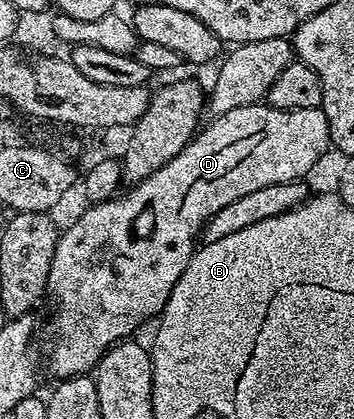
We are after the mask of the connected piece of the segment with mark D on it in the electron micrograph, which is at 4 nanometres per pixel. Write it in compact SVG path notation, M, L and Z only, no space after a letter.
M258 103L235 107L235 111L227 111L208 123L155 175L136 182L108 201L90 204L66 229L64 226L57 239L55 259L51 259L47 290L48 300L53 300L57 308L49 321L49 369L54 378L92 374L112 345L132 338L148 317L160 314L170 291L179 283L179 275L183 275L198 248L201 230L215 211L223 211L227 203L235 203L235 199L259 191L259 187L304 178L304 173L316 167L325 148L328 150L331 145L327 115L320 107L276 109L274 105Z

